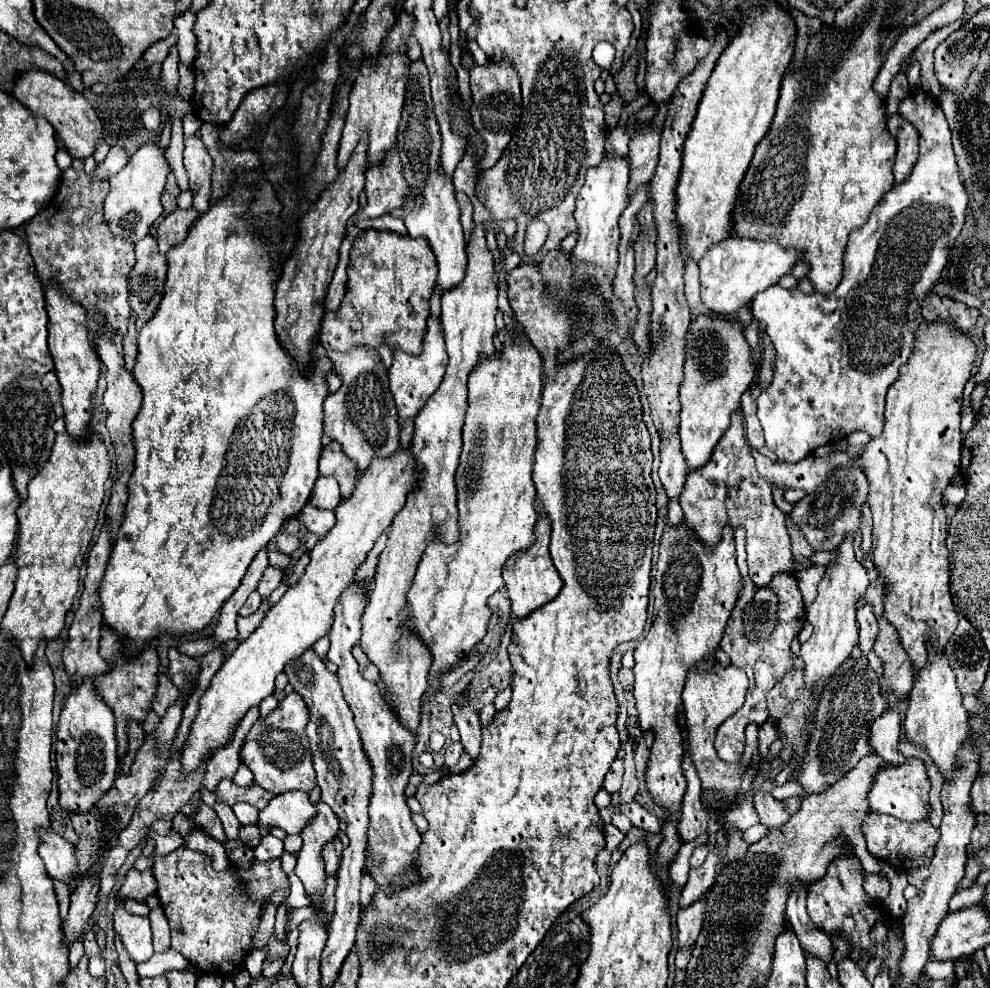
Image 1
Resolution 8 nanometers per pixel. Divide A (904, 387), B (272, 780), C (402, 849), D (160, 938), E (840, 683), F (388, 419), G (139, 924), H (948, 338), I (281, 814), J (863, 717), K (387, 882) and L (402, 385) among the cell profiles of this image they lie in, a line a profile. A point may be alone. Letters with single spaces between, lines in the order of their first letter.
A H
B
C K
D
E J
F
G
I
L

